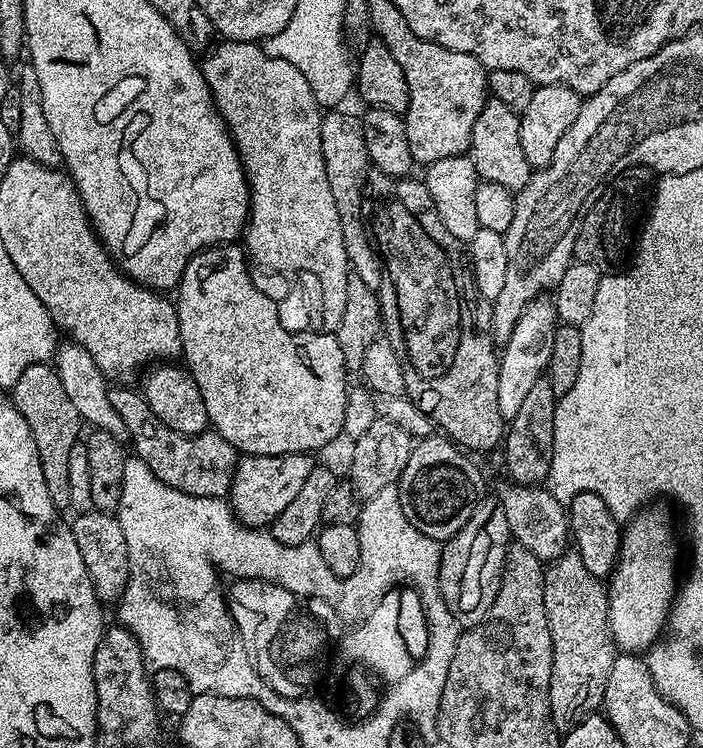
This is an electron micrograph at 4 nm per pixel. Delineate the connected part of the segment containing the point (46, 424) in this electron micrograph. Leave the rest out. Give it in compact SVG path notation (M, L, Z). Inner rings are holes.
M51 363L35 364L22 370L18 382L10 389L10 399L18 414L26 418L30 434L34 434L34 446L38 446L38 458L42 462L42 478L46 478L46 490L50 490L54 506L58 510L67 509L70 505L70 450L74 450L81 439L82 429L74 402L70 402L66 390L62 390L62 382Z

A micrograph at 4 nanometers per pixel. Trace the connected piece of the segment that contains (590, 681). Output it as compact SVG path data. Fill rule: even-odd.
M569 550L547 565L544 574L546 614L550 622L552 643L552 669L550 670L550 714L557 732L574 730L587 716L593 715L603 705L606 694L606 678L610 678L610 666L614 666L618 649L612 642L608 625L608 593L605 585L582 562L574 550Z

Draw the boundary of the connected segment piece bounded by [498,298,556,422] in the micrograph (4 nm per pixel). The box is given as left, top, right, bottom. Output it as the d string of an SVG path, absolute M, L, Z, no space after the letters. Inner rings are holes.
M541 298L526 308L511 338L503 345L499 357L498 410L501 411L506 422L511 422L516 416L521 403L535 382L543 377L549 364L553 334L556 329L556 315L555 307L546 301L547 299Z

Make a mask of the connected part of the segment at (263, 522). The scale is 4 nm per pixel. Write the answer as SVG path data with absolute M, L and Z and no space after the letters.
M296 453L294 455L284 456L244 456L237 461L236 472L232 479L232 490L230 493L230 507L233 516L240 523L245 524L247 528L264 530L271 525L274 518L278 518L278 514L282 514L282 510L286 510L286 506L290 506L290 502L294 502L298 490L302 490L302 485L306 483L306 478L312 473L314 462L307 453Z

